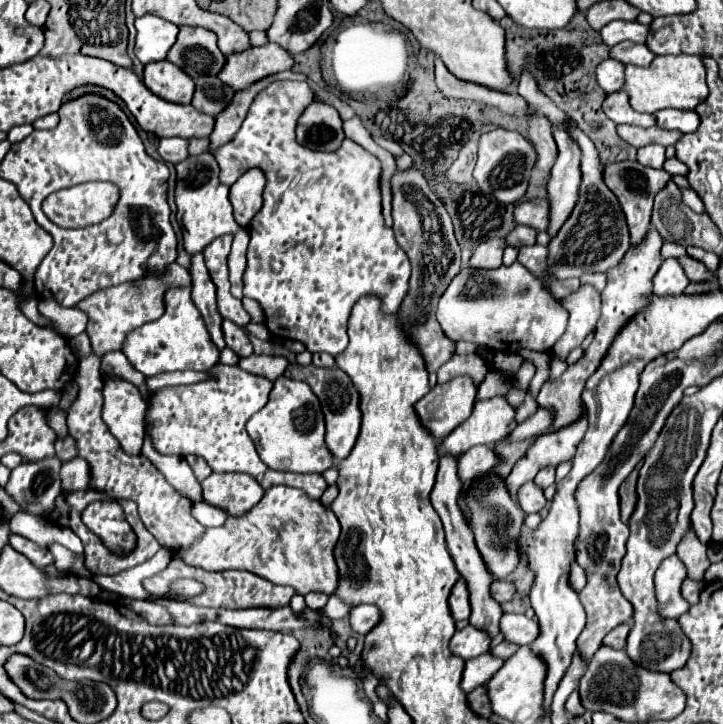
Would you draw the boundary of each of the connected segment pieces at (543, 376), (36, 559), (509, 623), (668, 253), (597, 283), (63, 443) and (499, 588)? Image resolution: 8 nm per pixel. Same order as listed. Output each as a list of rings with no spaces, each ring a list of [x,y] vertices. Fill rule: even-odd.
[[[519,348],[517,351],[525,359],[528,359],[536,366],[536,373],[532,378],[529,391],[536,398],[542,384],[548,380],[550,374],[550,359],[547,352],[534,352],[528,349]]]
[[[12,534],[8,544],[10,544],[14,550],[18,550],[20,554],[24,554],[24,556],[26,556],[34,566],[38,566],[38,568],[44,568],[44,566],[54,564],[52,554],[50,554],[48,550],[42,550],[38,544],[34,544],[32,540],[28,540],[28,538],[24,538],[24,536]]]
[[[512,612],[502,614],[500,630],[504,634],[504,640],[518,644],[518,646],[530,644],[538,636],[536,620],[530,620],[524,614],[512,614]]]
[[[666,242],[662,246],[662,256],[664,258],[680,258],[686,254],[686,248],[680,246],[680,244],[672,244],[672,242]]]
[[[584,274],[584,276],[580,276],[580,282],[582,284],[592,284],[600,292],[606,284],[606,276],[604,274]]]
[[[64,436],[64,438],[56,440],[56,456],[60,460],[70,460],[70,458],[76,456],[76,444],[70,436]]]
[[[494,580],[492,586],[490,586],[490,594],[492,598],[498,602],[498,604],[504,604],[508,602],[512,596],[514,596],[516,588],[512,582],[506,582],[506,580]]]

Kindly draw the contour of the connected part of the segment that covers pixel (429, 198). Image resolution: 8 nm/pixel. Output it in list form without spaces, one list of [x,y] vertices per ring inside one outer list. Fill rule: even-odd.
[[[398,170],[392,176],[392,194],[394,238],[398,246],[408,254],[412,264],[410,288],[400,304],[400,310],[396,312],[396,320],[408,340],[420,350],[426,370],[432,374],[454,354],[454,342],[444,334],[436,320],[436,304],[452,278],[460,272],[460,246],[452,232],[450,214],[446,212],[442,200],[430,190],[420,170]]]

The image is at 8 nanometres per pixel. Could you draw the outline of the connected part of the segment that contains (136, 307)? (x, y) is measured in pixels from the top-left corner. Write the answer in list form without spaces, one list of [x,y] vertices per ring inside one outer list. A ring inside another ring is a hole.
[[[172,264],[172,268],[168,268],[168,280],[158,282],[158,280],[152,280],[152,276],[148,276],[148,278],[132,282],[132,284],[122,284],[122,286],[98,290],[98,292],[90,294],[88,298],[80,300],[76,304],[76,308],[86,312],[86,316],[88,316],[86,334],[90,338],[94,354],[104,356],[106,352],[120,350],[128,332],[146,324],[148,318],[156,320],[164,314],[164,294],[166,294],[166,290],[186,288],[186,286],[190,286],[190,272],[182,266],[178,266],[178,264]]]

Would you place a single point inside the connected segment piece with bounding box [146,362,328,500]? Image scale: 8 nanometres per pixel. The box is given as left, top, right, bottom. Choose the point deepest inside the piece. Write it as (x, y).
(208, 419)

